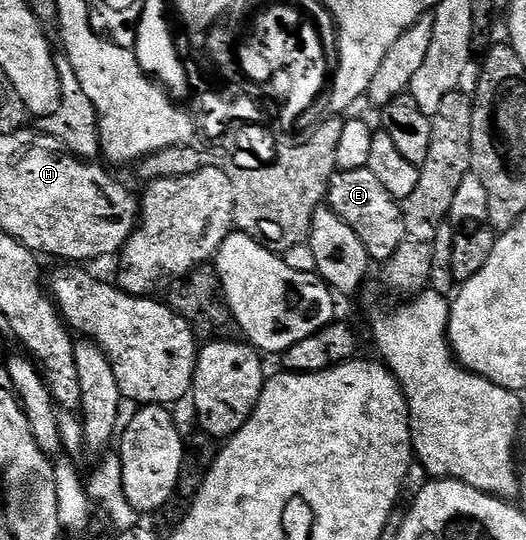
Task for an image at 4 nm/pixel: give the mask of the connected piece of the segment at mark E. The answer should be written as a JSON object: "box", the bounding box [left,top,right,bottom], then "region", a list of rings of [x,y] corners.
{"box":[327,167,407,264],"region":[[[369,167],[338,171],[333,175],[329,182],[327,205],[335,213],[339,213],[339,217],[343,217],[343,221],[347,221],[347,225],[351,225],[355,233],[359,233],[359,241],[363,241],[374,264],[388,263],[395,249],[399,249],[399,245],[407,241],[402,204],[393,199],[387,189],[383,189],[383,184],[375,178],[375,173],[371,173]]]}

